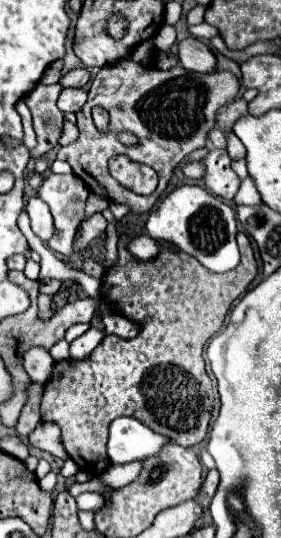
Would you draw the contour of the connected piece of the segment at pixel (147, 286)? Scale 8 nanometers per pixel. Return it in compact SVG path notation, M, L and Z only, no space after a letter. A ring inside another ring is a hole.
M245 233L237 235L241 263L237 265L237 269L231 269L227 273L211 273L209 269L203 269L203 265L199 265L199 261L195 261L191 255L183 251L173 253L169 249L163 249L155 259L141 261L129 253L129 241L129 235L119 237L119 259L101 277L101 297L119 315L139 323L141 331L133 339L107 335L87 359L57 361L53 365L51 379L43 387L41 421L51 421L59 425L61 441L69 457L79 465L81 471L89 475L99 475L109 467L105 451L107 433L111 421L121 415L135 415L135 419L149 425L149 429L161 431L161 435L169 437L181 447L193 447L205 439L213 409L213 389L211 379L205 371L203 347L215 333L219 333L231 303L241 293L245 293L245 289L257 275L253 247Z

